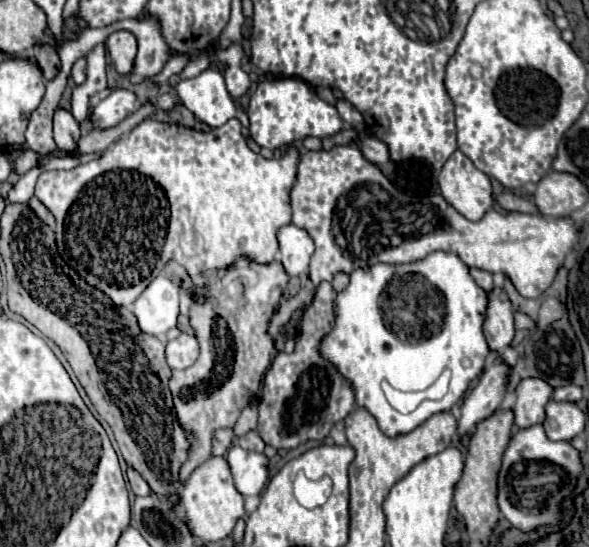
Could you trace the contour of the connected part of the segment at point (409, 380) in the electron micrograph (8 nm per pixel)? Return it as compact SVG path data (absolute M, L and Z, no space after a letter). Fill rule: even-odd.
M437 250L425 260L411 264L373 264L369 268L357 268L351 274L349 286L335 298L335 324L323 336L319 354L335 364L339 374L351 384L355 404L375 416L385 436L395 438L413 432L433 414L449 412L461 402L471 382L479 378L489 356L483 336L487 306L487 292L473 280L469 266L453 252ZM385 322L395 322L395 332L389 330ZM444 358L453 372L445 400L421 402L411 414L397 412L385 400L383 382L389 382L401 392L427 390L445 372ZM463 360L469 360L469 366L465 366Z

